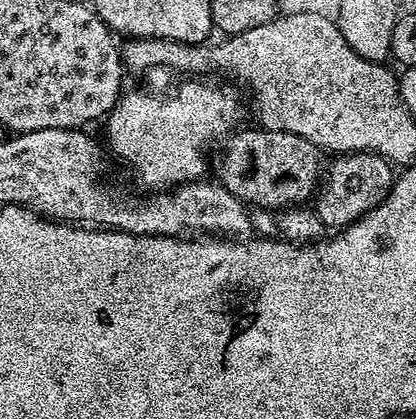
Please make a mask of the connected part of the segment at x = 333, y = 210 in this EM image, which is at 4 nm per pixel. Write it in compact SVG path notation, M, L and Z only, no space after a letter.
M350 151L335 156L332 164L327 164L318 190L314 195L314 209L324 222L325 228L343 229L356 219L361 219L372 207L377 207L392 187L394 178L393 164L369 151Z

